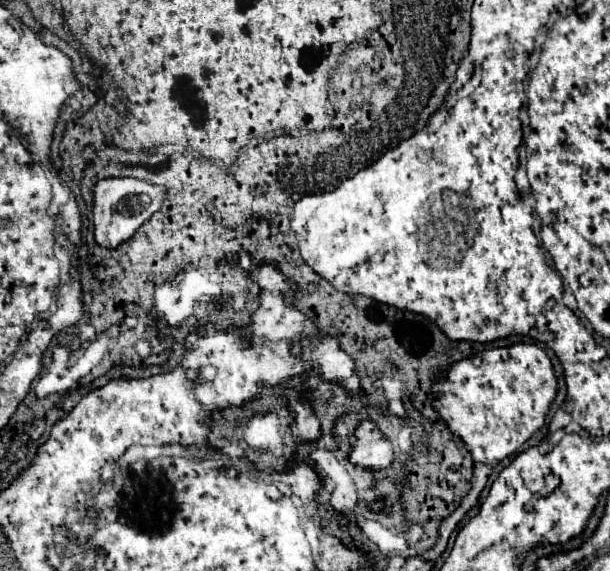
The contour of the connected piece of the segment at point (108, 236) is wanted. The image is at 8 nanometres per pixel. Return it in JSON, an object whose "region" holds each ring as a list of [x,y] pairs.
{"region":[[[134,177],[100,179],[94,185],[94,207],[92,207],[96,243],[108,249],[114,249],[120,243],[128,241],[136,233],[136,229],[158,211],[162,199],[164,199],[164,187],[150,185]]]}

